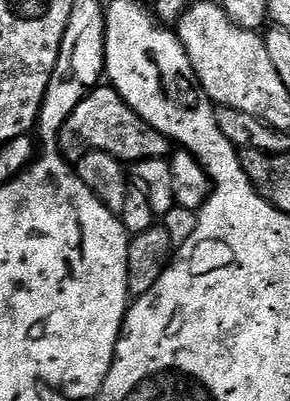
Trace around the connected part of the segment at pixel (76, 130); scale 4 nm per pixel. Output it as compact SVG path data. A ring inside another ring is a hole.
M111 86L91 89L86 98L74 106L74 114L66 118L58 143L60 155L69 162L79 160L86 152L105 152L121 162L163 160L170 152L170 141L145 122Z

